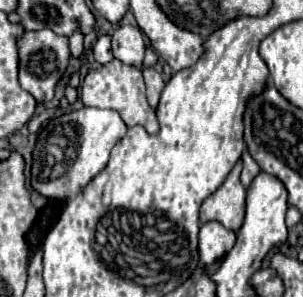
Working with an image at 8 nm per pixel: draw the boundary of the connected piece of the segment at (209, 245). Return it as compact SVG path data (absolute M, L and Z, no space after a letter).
M208 221L200 227L200 261L212 265L222 259L236 243L236 233L216 221Z

